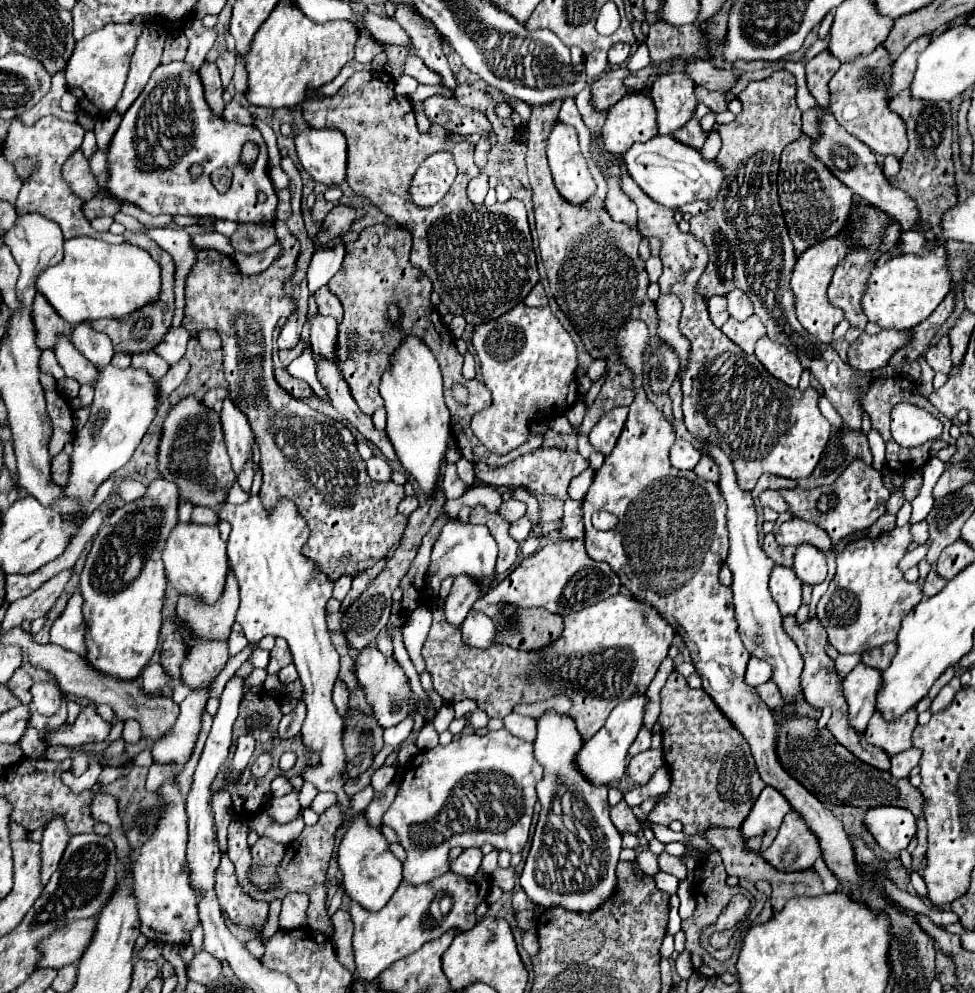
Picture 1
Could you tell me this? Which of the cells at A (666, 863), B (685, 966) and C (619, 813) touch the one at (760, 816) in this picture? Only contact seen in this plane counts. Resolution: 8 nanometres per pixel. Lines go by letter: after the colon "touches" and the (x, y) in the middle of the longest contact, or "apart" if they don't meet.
A: apart
B: apart
C: apart

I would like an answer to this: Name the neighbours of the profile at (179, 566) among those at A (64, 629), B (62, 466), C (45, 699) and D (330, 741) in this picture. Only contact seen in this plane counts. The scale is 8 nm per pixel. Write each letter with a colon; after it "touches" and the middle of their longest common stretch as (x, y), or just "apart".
A: apart
B: apart
C: apart
D: touches (227, 556)

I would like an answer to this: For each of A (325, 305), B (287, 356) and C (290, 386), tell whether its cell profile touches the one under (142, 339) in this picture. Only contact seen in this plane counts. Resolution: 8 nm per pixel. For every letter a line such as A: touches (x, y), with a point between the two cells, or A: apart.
A: apart
B: apart
C: apart

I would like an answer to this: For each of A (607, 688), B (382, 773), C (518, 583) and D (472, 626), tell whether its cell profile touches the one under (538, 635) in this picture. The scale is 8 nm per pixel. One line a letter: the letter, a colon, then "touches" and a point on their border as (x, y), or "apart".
A: touches (537, 648)
B: apart
C: touches (542, 607)
D: touches (496, 631)

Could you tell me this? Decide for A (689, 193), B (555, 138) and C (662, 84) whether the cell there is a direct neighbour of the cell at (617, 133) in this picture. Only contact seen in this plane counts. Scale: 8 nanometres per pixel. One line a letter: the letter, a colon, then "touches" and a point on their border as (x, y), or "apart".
A: touches (638, 142)
B: apart
C: touches (655, 110)

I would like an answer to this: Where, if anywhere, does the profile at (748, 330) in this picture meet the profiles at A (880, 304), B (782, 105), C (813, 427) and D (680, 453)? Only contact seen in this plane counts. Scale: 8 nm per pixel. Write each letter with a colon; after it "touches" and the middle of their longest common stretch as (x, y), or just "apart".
A: apart
B: touches (761, 321)
C: touches (735, 342)
D: apart

